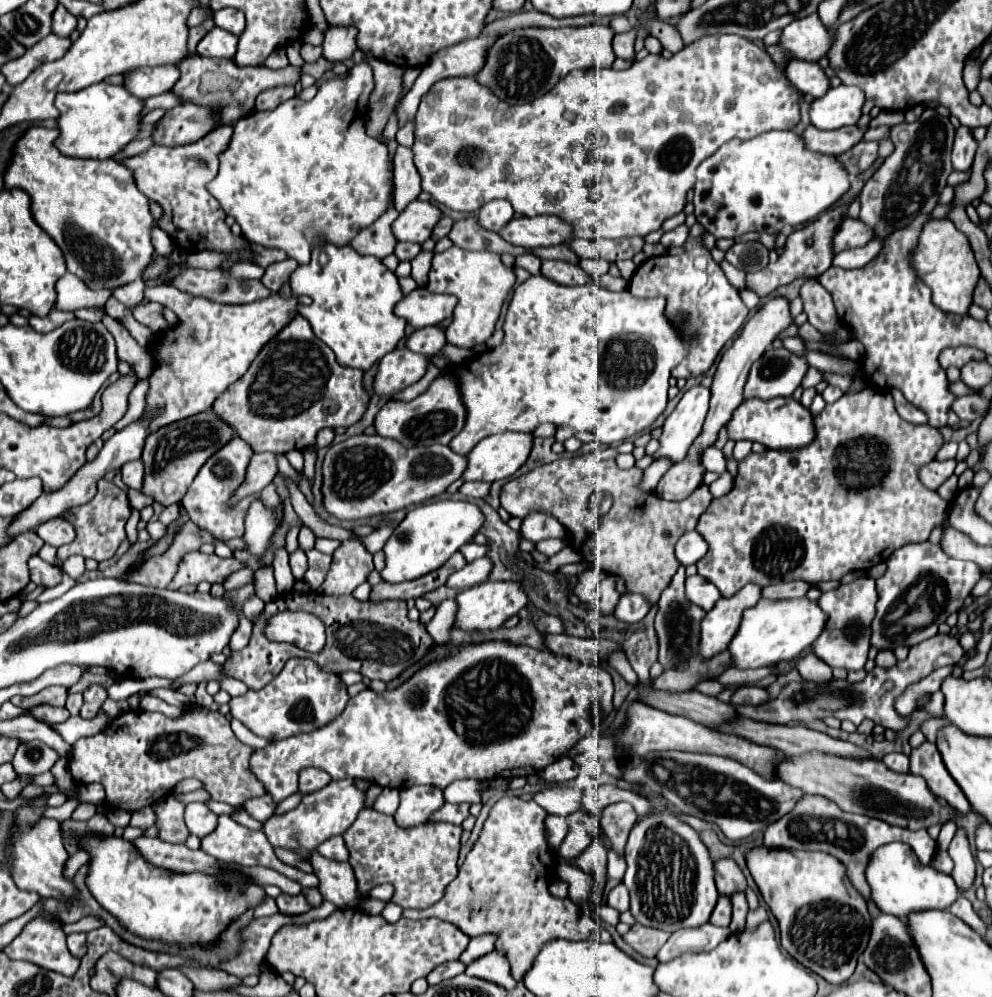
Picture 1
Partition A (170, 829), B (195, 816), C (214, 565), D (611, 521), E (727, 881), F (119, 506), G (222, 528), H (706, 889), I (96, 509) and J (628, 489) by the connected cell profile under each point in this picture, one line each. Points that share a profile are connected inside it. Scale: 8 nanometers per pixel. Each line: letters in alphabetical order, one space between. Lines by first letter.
A
B
C
D J
E
F I
G
H

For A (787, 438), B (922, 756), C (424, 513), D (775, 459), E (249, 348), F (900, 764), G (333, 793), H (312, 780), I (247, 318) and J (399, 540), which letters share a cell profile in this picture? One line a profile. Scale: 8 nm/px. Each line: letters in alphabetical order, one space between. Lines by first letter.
A
B
C J
D
E I
F
G
H

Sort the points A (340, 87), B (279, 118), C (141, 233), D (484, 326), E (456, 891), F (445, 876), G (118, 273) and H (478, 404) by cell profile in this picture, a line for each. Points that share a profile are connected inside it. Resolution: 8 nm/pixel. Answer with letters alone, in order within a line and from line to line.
A B
C G
D
E
F
H

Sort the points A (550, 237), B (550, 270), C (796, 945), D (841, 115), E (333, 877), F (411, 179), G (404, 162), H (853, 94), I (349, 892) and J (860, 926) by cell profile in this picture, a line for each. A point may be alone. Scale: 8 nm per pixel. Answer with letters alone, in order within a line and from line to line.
A
B
C J
D H
E I
F G

